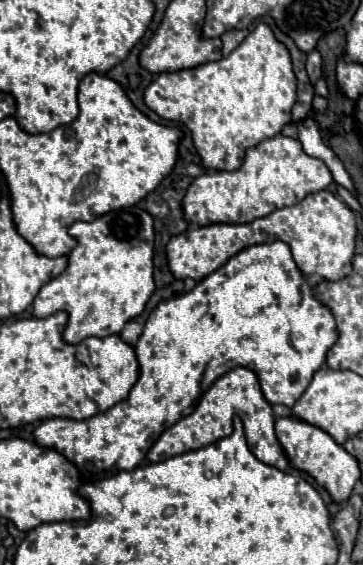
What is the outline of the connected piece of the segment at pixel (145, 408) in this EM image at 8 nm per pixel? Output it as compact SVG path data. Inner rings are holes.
M276 240L276 242L270 242L270 244L256 244L256 246L248 246L244 248L242 252L238 252L236 256L232 256L224 266L220 266L216 272L212 272L208 278L204 278L202 282L196 284L196 288L192 292L186 292L186 294L180 294L180 296L174 296L170 300L164 300L160 302L152 314L148 316L146 320L146 326L144 326L144 332L142 336L138 338L136 346L134 346L134 352L136 352L136 358L138 358L138 364L140 364L140 376L138 376L138 382L132 386L130 394L126 400L118 402L116 406L112 406L110 410L106 412L100 412L92 418L86 418L86 420L70 420L70 418L50 418L50 420L44 420L36 430L34 430L34 442L42 448L52 448L56 450L58 454L62 454L68 462L72 462L76 468L78 468L78 474L80 474L80 480L82 482L98 482L98 480L104 480L104 478L110 478L114 476L116 472L122 472L122 470L132 470L136 468L148 454L148 448L156 442L156 438L160 436L160 432L164 430L166 424L174 424L176 420L188 416L198 400L202 398L202 394L222 376L226 374L228 370L236 368L236 366L242 366L242 368L248 368L252 370L256 376L258 376L258 382L260 382L260 388L262 388L262 394L264 398L270 402L270 404L284 404L284 406L294 406L294 402L304 394L304 390L308 388L314 372L324 364L326 360L326 352L328 348L332 348L332 344L336 342L336 322L332 320L332 312L328 312L328 308L324 308L324 304L320 304L316 298L314 298L314 292L312 288L308 286L308 282L304 280L302 272L298 270L296 262L292 260L292 252L288 248L286 242L282 240Z

